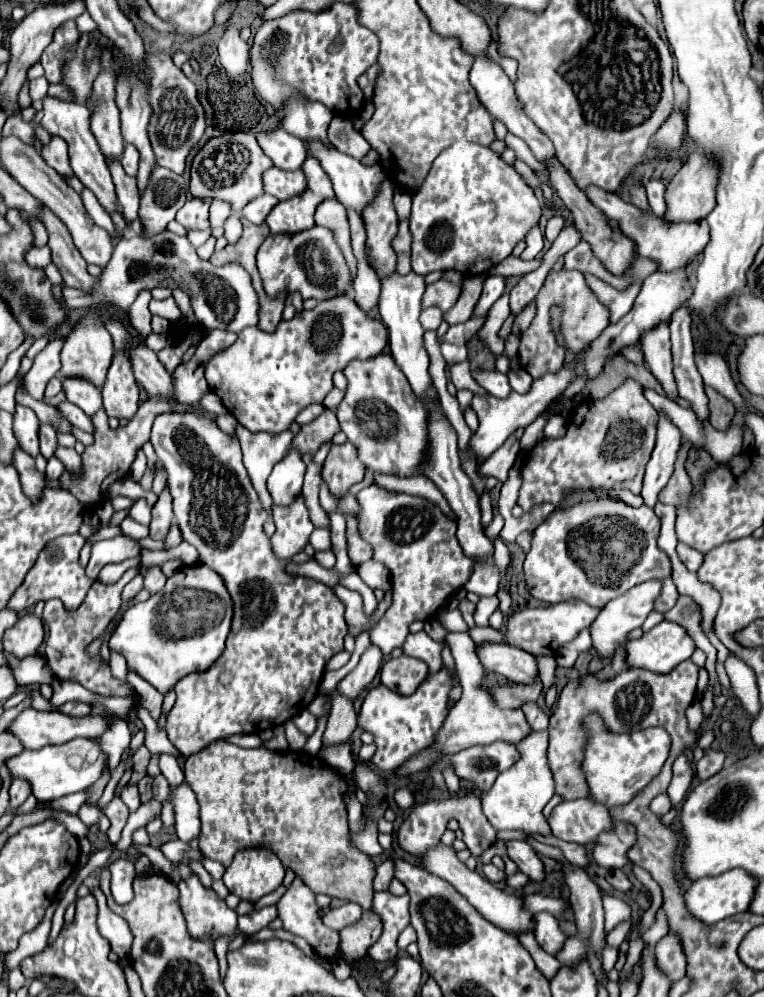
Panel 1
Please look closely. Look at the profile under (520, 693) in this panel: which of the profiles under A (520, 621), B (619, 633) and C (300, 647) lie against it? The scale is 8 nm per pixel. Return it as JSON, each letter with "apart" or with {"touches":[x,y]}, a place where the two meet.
{"A":"apart","B":"apart","C":"apart"}

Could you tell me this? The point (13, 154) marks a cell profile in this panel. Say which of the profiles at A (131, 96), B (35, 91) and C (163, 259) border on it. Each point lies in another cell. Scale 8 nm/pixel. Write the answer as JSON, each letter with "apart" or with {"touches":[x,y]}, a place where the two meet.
{"A":"apart","B":"apart","C":{"touches":[110,256]}}

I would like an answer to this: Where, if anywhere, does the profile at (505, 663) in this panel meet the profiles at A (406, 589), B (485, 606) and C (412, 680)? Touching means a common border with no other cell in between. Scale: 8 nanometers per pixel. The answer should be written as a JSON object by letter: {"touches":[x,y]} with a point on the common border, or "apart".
{"A":"apart","B":"apart","C":"apart"}

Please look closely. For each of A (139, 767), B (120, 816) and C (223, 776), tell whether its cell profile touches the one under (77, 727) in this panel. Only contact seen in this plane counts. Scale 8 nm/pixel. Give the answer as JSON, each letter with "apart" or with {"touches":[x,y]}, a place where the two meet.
{"A":"apart","B":"apart","C":"apart"}

